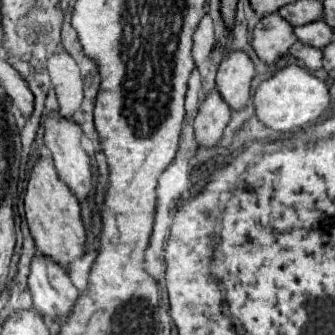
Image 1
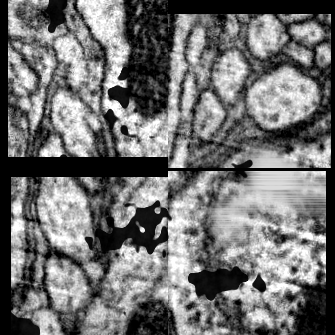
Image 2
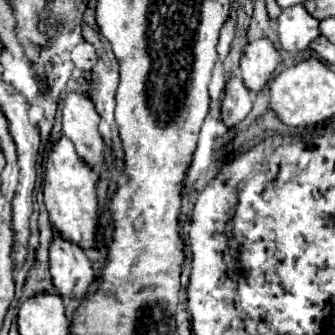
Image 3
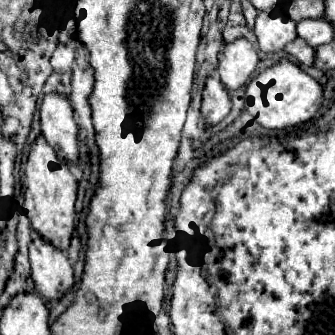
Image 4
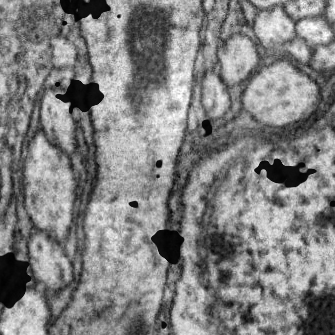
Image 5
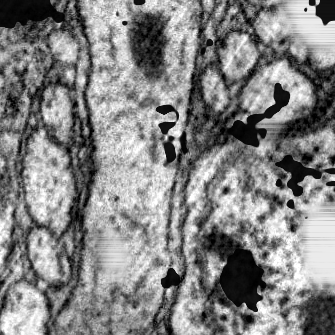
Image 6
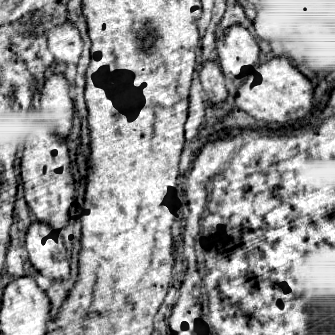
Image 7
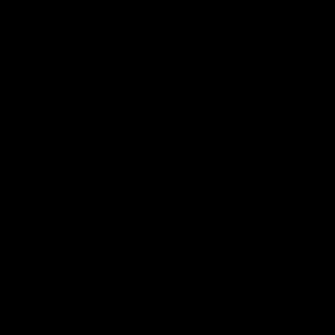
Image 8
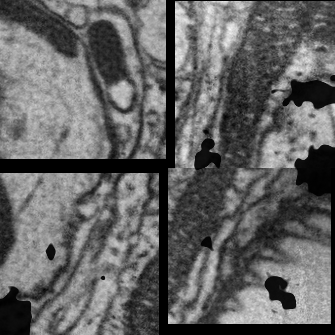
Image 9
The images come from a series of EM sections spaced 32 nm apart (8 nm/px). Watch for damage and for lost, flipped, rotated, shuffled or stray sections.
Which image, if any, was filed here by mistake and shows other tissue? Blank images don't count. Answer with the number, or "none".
9

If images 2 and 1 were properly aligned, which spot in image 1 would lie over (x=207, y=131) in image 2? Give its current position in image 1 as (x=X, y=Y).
(x=211, y=129)

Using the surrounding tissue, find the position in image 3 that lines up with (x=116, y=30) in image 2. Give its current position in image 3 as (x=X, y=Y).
(x=134, y=42)

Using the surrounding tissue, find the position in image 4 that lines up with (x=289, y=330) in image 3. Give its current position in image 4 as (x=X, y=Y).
(x=271, y=334)

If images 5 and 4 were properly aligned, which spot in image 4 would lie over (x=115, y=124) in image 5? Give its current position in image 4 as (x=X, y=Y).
(x=115, y=124)

